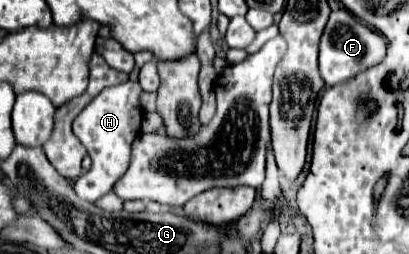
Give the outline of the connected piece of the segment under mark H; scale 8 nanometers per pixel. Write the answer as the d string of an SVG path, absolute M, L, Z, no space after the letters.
M125 82L119 86L105 88L95 100L75 118L73 122L73 134L81 140L81 144L87 148L93 166L89 172L81 174L77 182L73 184L73 190L79 198L87 202L97 202L107 192L111 192L111 186L123 176L123 172L129 166L129 154L131 154L131 142L141 132L143 122L143 110L139 104L141 86L139 82Z

